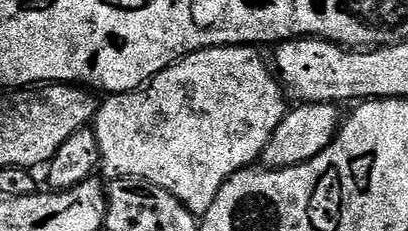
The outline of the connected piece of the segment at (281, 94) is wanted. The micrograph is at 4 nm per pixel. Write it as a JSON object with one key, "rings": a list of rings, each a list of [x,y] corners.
{"rings":[[[212,46],[206,50],[197,50],[193,54],[188,54],[186,58],[181,58],[177,62],[172,62],[168,70],[159,72],[140,90],[130,90],[128,94],[110,94],[100,103],[95,117],[95,129],[99,140],[99,152],[101,153],[101,166],[110,170],[110,175],[118,178],[142,178],[151,180],[151,184],[159,184],[159,188],[167,188],[171,196],[175,196],[183,205],[195,215],[202,215],[215,204],[215,196],[219,196],[219,188],[237,170],[243,170],[254,165],[253,162],[264,155],[267,144],[279,128],[279,124],[284,120],[287,113],[287,91],[277,77],[274,67],[267,59],[261,55],[262,51],[256,46]]]}

